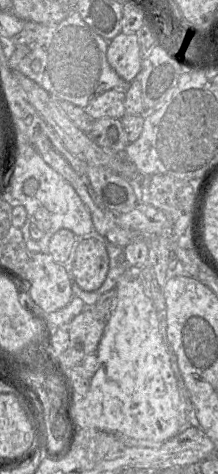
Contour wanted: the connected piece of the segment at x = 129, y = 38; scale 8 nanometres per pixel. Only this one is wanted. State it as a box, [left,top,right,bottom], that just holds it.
[106,32,144,83]

